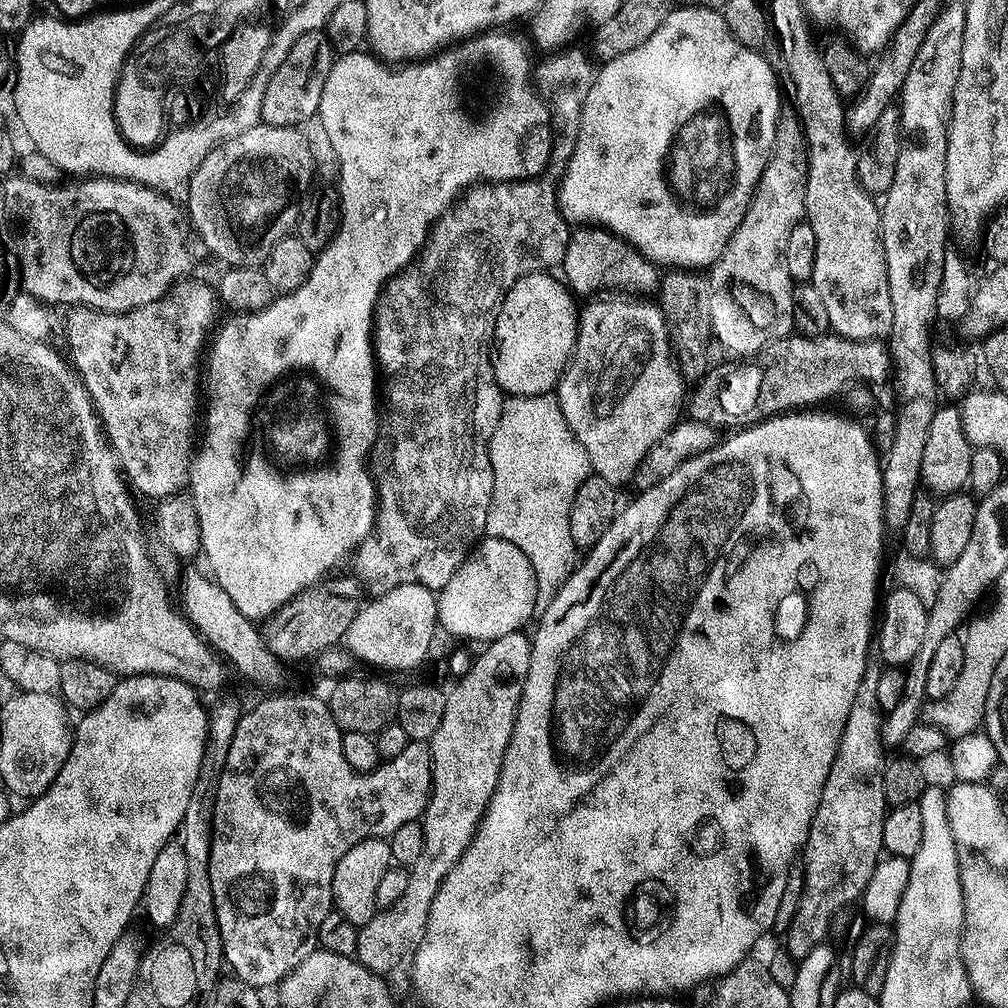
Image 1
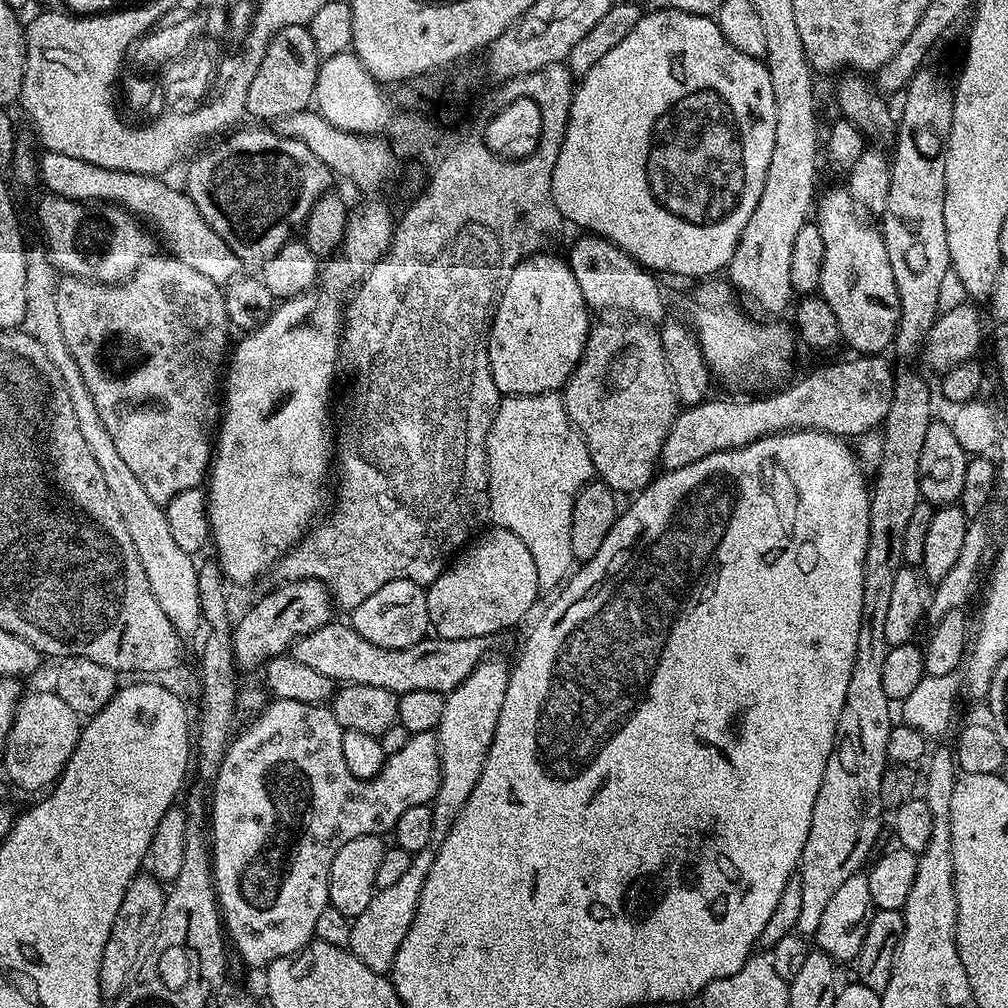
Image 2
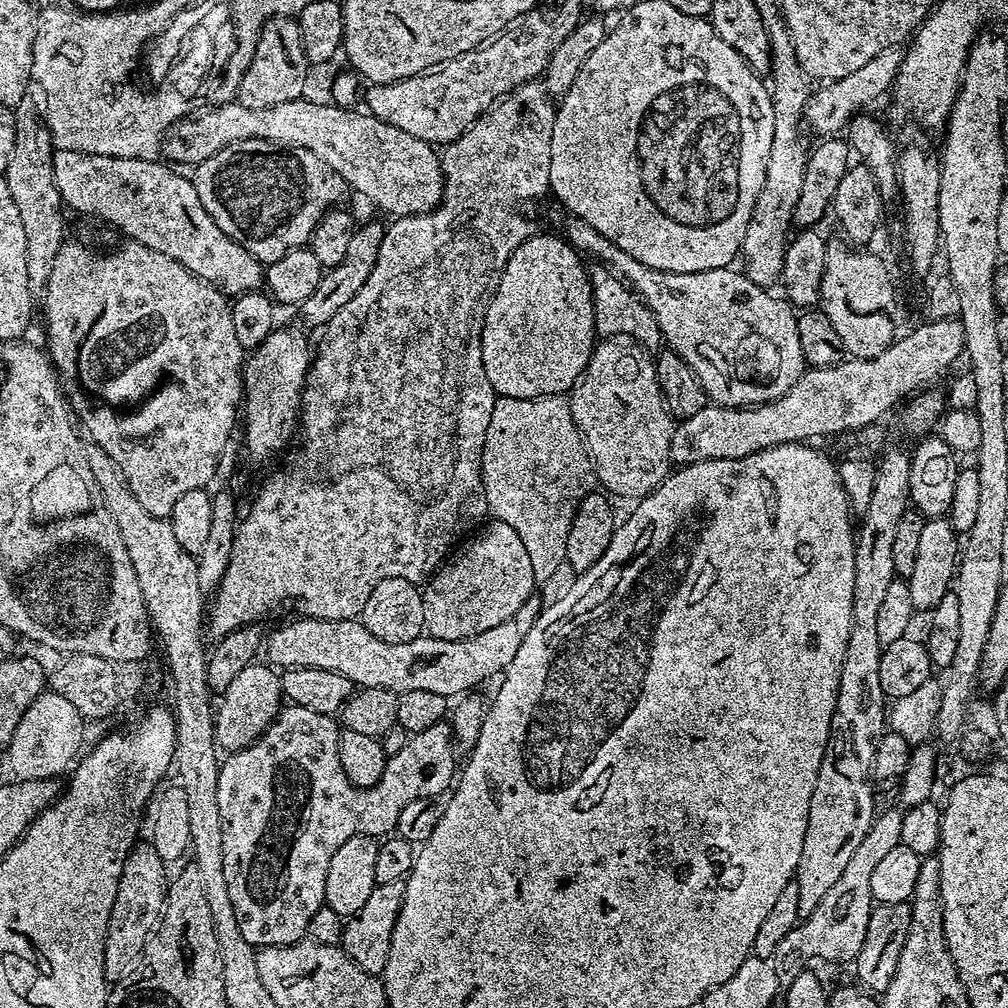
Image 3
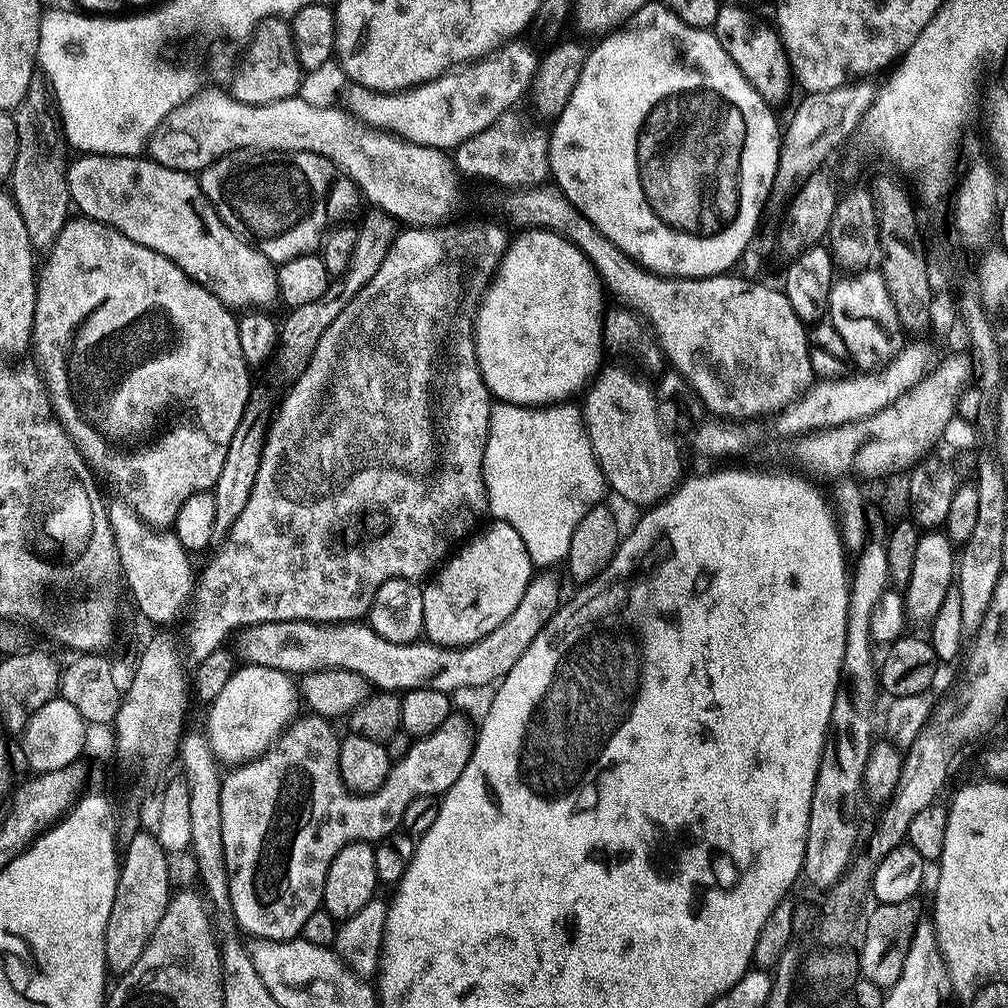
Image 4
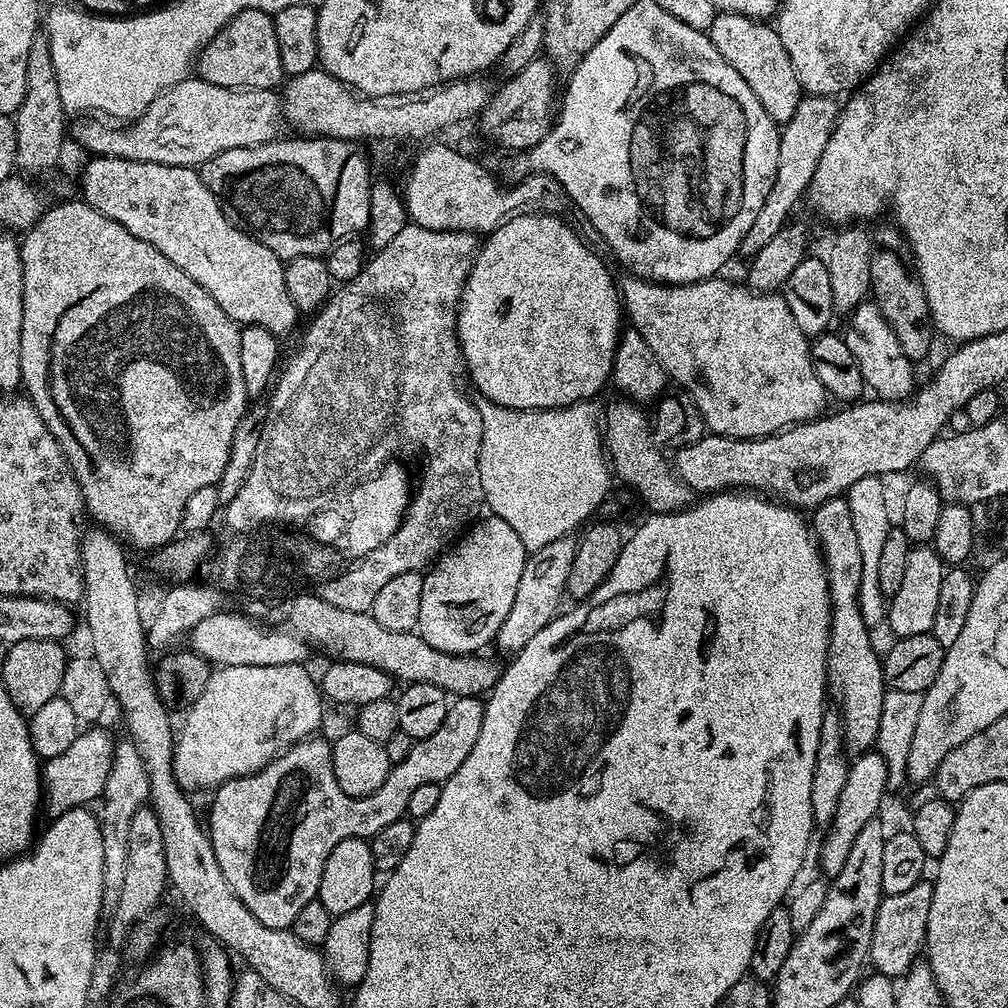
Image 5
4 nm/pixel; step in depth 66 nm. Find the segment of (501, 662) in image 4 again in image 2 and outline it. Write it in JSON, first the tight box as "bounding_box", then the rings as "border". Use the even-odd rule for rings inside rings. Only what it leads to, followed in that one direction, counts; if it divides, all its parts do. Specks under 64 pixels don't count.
{"bounding_box":[294,622,494,694],"border":[[[333,622],[318,629],[314,634],[302,637],[294,645],[296,660],[319,670],[326,678],[335,682],[382,686],[382,690],[390,690],[397,694],[414,690],[434,690],[447,694],[456,689],[483,663],[489,655],[488,647],[494,642],[492,636],[453,640],[425,638],[419,640],[413,648],[394,650],[374,646],[374,642],[366,642],[363,631],[353,628]]]}

